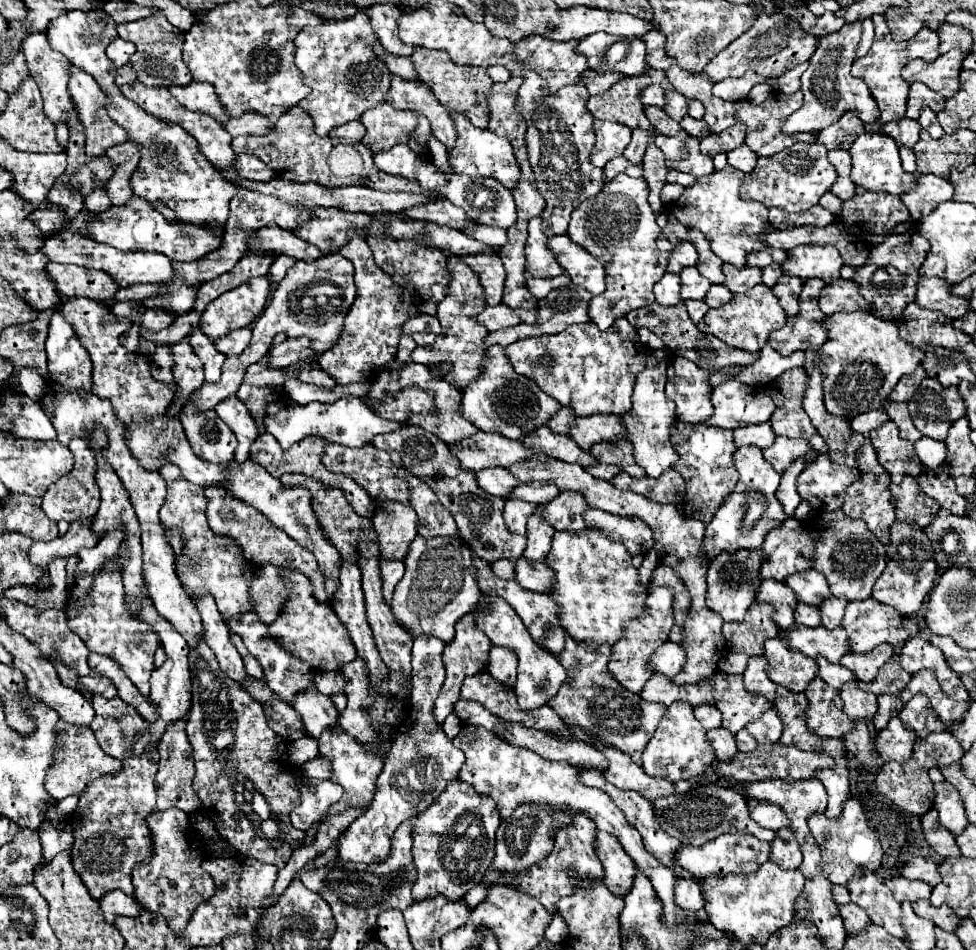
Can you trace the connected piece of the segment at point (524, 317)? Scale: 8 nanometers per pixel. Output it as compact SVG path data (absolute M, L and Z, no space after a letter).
M496 305L496 307L486 307L476 317L476 321L484 325L488 331L498 331L504 327L512 327L516 323L536 323L536 311L510 309L504 305Z

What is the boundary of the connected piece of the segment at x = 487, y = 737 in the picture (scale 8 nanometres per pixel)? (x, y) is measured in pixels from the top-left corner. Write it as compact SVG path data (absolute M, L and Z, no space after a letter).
M464 725L460 735L454 739L454 745L458 749L462 749L466 755L466 761L460 769L460 781L472 785L480 795L492 797L498 803L498 811L500 811L502 819L508 819L520 803L548 803L552 807L568 807L568 809L586 813L596 823L598 829L608 831L610 835L614 835L618 839L618 843L624 847L624 851L634 859L636 867L650 879L652 887L656 889L658 897L664 903L666 925L680 923L680 915L686 911L682 911L674 903L674 883L676 883L674 871L670 867L662 865L656 857L652 857L644 849L640 833L636 829L632 829L632 825L626 821L624 813L612 803L612 799L608 795L604 795L604 791L596 791L596 789L584 787L580 783L580 777L576 775L576 769L572 765L560 763L560 761L548 761L528 749L508 745L502 739L498 739L494 733L486 731L484 727Z

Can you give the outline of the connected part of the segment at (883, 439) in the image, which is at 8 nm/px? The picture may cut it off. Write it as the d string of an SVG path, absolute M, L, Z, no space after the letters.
M892 421L870 431L868 437L876 449L878 463L888 471L892 483L900 483L900 479L904 479L904 475L916 477L920 473L922 463L920 463L918 455L914 453L912 443L900 437L900 433L896 431L896 425Z

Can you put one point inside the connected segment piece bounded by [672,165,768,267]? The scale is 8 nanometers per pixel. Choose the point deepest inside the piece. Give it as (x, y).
(732, 225)

